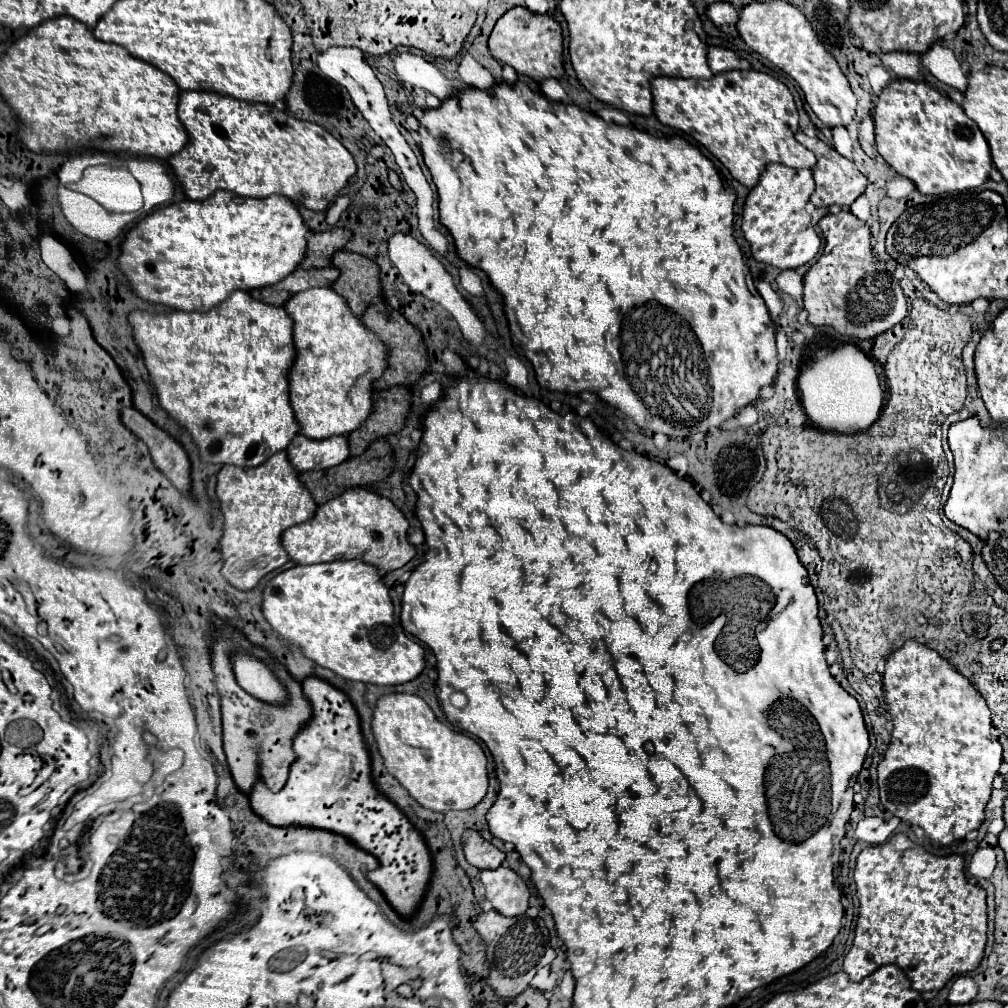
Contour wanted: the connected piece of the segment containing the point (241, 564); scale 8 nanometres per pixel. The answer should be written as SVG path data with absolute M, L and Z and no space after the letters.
M286 452L274 454L276 464L264 462L256 468L222 466L216 482L216 496L224 516L224 530L218 540L222 554L222 576L238 590L252 590L268 572L280 568L290 558L280 544L280 534L304 520L308 520L316 504L310 492L296 478L296 470L288 462Z

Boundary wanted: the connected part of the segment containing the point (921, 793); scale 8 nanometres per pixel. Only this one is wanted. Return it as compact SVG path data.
M912 638L886 660L884 688L894 724L890 748L878 764L884 808L904 822L918 824L944 846L962 840L984 822L992 780L1002 762L986 700L946 658Z

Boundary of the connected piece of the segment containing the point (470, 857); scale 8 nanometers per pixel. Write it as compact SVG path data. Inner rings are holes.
M468 830L462 836L464 854L470 864L476 868L490 868L496 870L504 862L504 852L500 852L494 844L484 840L476 830Z

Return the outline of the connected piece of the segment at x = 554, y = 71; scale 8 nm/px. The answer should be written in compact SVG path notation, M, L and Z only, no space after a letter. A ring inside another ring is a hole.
M512 8L508 10L494 26L490 34L490 54L502 62L512 66L516 72L526 74L534 80L560 78L564 74L562 66L562 26L550 14L528 12L528 8Z

